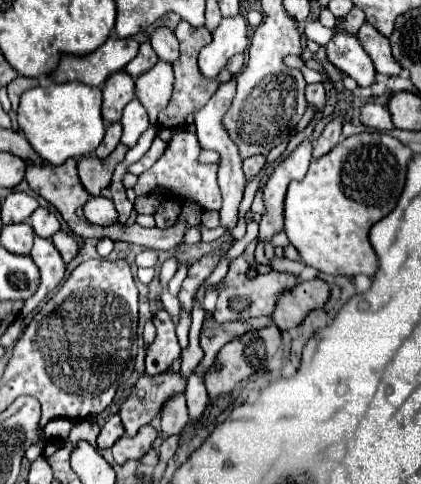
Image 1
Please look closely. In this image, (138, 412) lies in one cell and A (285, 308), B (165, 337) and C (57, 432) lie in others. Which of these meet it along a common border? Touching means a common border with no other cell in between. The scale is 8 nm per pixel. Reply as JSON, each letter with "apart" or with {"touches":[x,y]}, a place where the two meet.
{"A":"apart","B":{"touches":[158,374]},"C":"apart"}

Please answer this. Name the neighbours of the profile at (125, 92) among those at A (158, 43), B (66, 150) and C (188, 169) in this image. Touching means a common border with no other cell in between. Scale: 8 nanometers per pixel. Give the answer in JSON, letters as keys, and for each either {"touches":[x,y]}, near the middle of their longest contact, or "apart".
{"A":"apart","B":{"touches":[100,107]},"C":"apart"}

